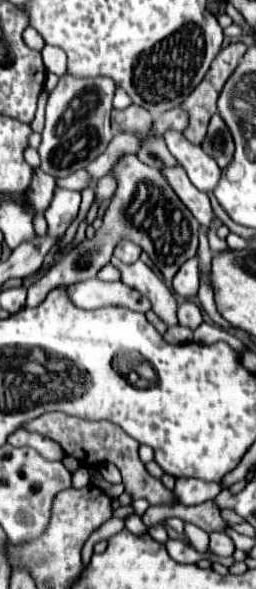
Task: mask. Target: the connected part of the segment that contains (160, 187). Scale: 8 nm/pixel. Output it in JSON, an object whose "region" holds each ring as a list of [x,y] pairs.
{"region":[[[128,153],[118,159],[110,173],[116,177],[116,191],[104,215],[104,223],[96,231],[96,237],[90,241],[84,239],[62,261],[54,263],[54,267],[42,279],[32,283],[28,287],[26,307],[38,307],[38,303],[42,303],[46,295],[58,285],[96,277],[96,273],[110,263],[112,251],[122,237],[134,239],[150,255],[152,263],[162,271],[166,283],[172,281],[186,259],[196,255],[200,223],[194,219],[194,215],[190,215],[190,211],[182,205],[174,191],[170,191],[170,185],[166,183],[166,179],[162,179],[162,173],[158,169],[144,165],[136,155]]]}

